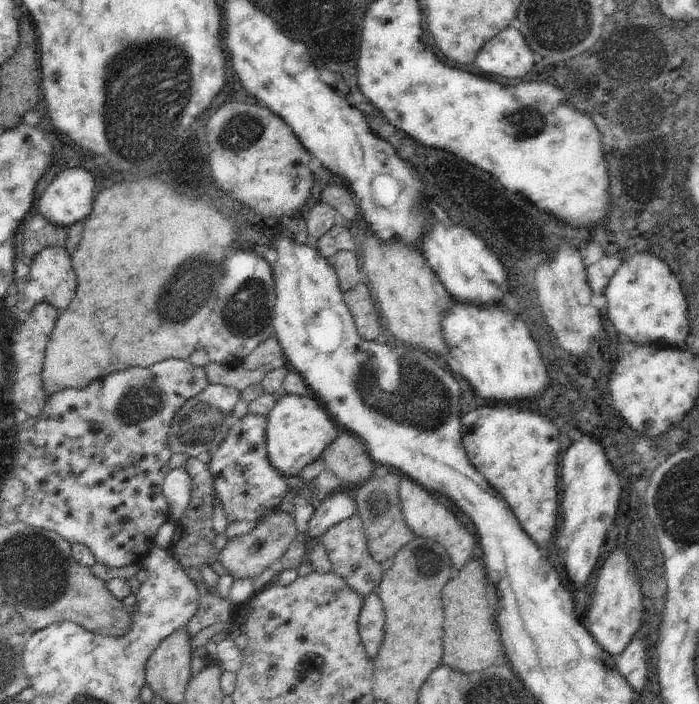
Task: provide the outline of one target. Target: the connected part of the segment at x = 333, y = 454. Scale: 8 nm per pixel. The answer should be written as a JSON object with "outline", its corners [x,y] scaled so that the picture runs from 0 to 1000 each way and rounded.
{"outline":[[[496,612],[481,622],[459,645],[466,668],[475,668],[494,686],[514,689],[528,680],[535,655],[526,645],[519,625]]]}

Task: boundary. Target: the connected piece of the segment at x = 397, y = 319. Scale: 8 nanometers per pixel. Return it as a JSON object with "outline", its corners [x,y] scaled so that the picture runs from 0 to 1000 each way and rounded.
{"outline":[[[526,332],[512,359],[519,399],[531,412],[551,473],[561,477],[564,489],[604,491],[627,506],[642,506],[645,497],[632,474],[632,452],[647,432],[647,422],[612,378],[599,351],[581,349],[567,338],[564,344],[544,347],[535,332]]]}

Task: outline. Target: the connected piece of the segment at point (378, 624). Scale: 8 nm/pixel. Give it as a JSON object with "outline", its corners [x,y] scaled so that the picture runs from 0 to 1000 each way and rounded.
{"outline":[[[532,841],[522,849],[512,881],[514,902],[531,936],[535,936],[544,923],[551,893],[548,855],[541,844]]]}

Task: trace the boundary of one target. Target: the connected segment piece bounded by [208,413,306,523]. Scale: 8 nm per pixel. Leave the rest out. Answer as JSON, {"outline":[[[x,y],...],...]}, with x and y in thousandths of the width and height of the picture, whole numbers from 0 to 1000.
{"outline":[[[353,587],[325,614],[312,639],[303,643],[298,661],[305,676],[309,706],[320,719],[328,743],[343,739],[371,741],[386,727],[399,723],[403,707],[415,699],[428,699],[438,686],[428,673],[406,676],[383,651],[382,589]]]}

